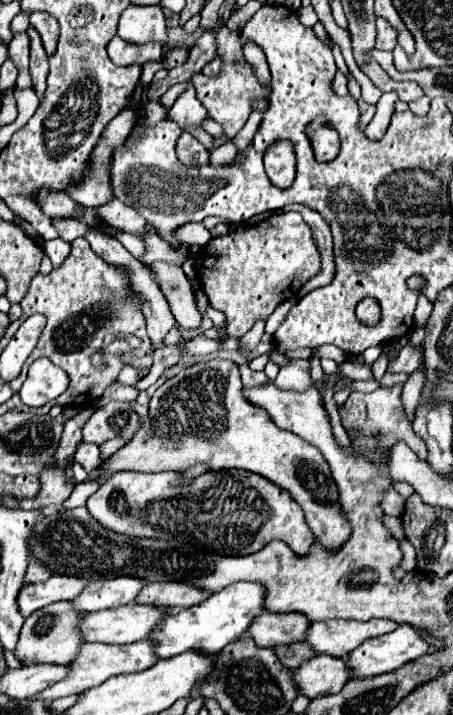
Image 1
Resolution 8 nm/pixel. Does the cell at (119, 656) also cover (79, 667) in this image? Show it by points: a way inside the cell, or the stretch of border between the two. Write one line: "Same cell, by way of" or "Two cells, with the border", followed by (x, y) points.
Same cell, by way of (100, 671)

